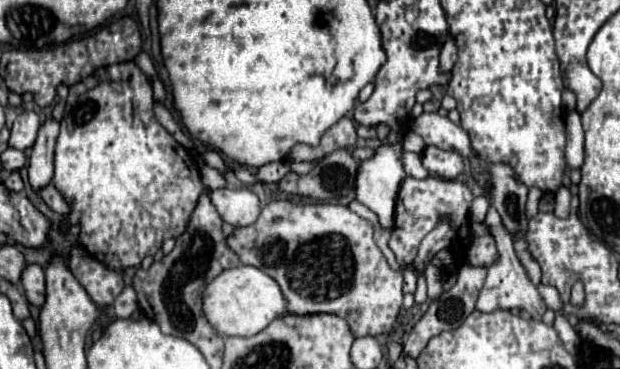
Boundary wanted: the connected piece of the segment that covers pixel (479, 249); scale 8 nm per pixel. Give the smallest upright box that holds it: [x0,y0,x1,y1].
[467,235,499,267]

